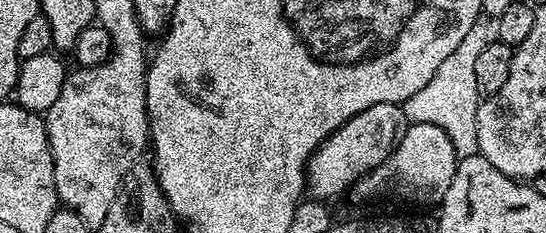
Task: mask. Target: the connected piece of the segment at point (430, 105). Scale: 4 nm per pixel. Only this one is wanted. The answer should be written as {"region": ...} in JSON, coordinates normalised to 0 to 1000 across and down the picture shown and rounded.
{"region":[[[881,82],[853,133],[853,167],[832,202],[832,236],[811,262],[810,288],[795,305],[795,339],[773,373],[773,391],[758,391],[751,425],[736,438],[740,489],[755,528],[791,528],[795,545],[810,545],[817,579],[824,579],[824,614],[832,614],[837,678],[868,674],[879,652],[875,579],[883,524],[875,511],[875,459],[883,403],[875,391],[875,356],[868,343],[868,283],[875,236],[905,167],[905,124],[892,86]]]}

